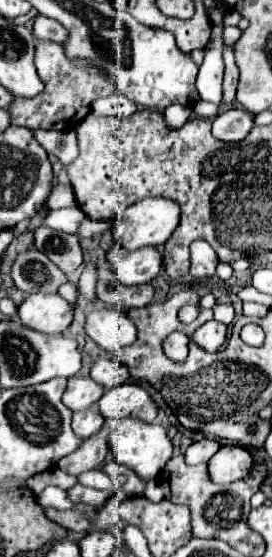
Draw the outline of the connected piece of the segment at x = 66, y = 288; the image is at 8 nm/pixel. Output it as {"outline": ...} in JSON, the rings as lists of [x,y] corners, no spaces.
{"outline":[[[68,280],[66,284],[62,284],[62,286],[60,286],[58,294],[60,294],[62,298],[66,298],[66,300],[68,300],[70,304],[74,304],[74,302],[76,302],[76,296],[78,296],[78,290],[76,290],[76,284],[74,284],[72,280]]]}

